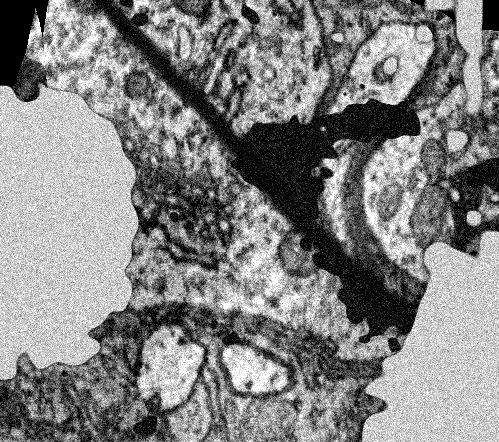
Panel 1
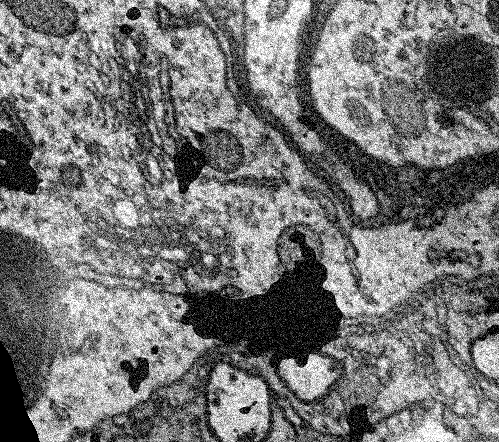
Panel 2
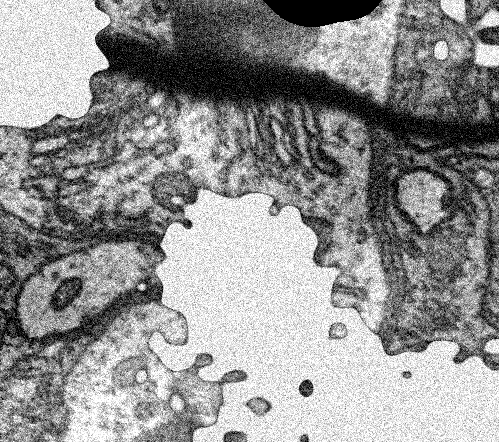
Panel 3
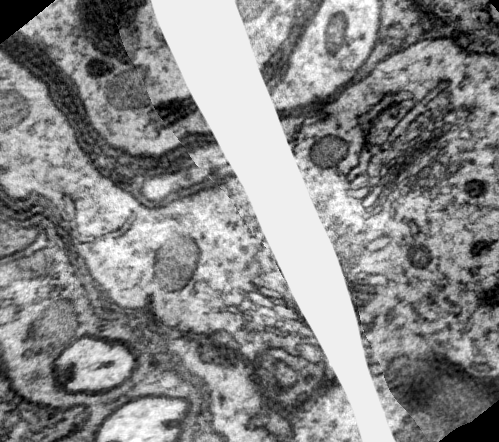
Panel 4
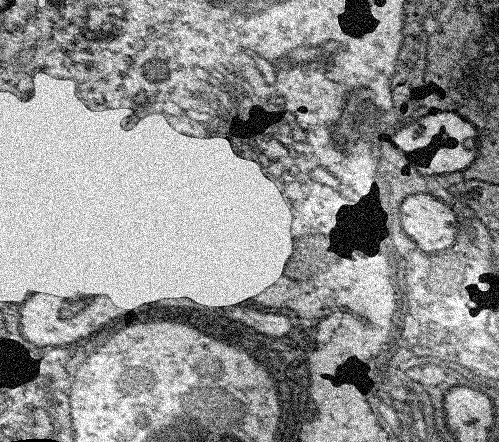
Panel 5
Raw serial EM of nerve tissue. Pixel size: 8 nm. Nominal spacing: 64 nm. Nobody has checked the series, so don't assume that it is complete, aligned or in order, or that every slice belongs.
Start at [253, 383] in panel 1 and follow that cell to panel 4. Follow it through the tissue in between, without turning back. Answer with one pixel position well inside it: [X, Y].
[86, 365]

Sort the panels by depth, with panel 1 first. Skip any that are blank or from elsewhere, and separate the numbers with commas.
1, 2, 3, 5, 4

